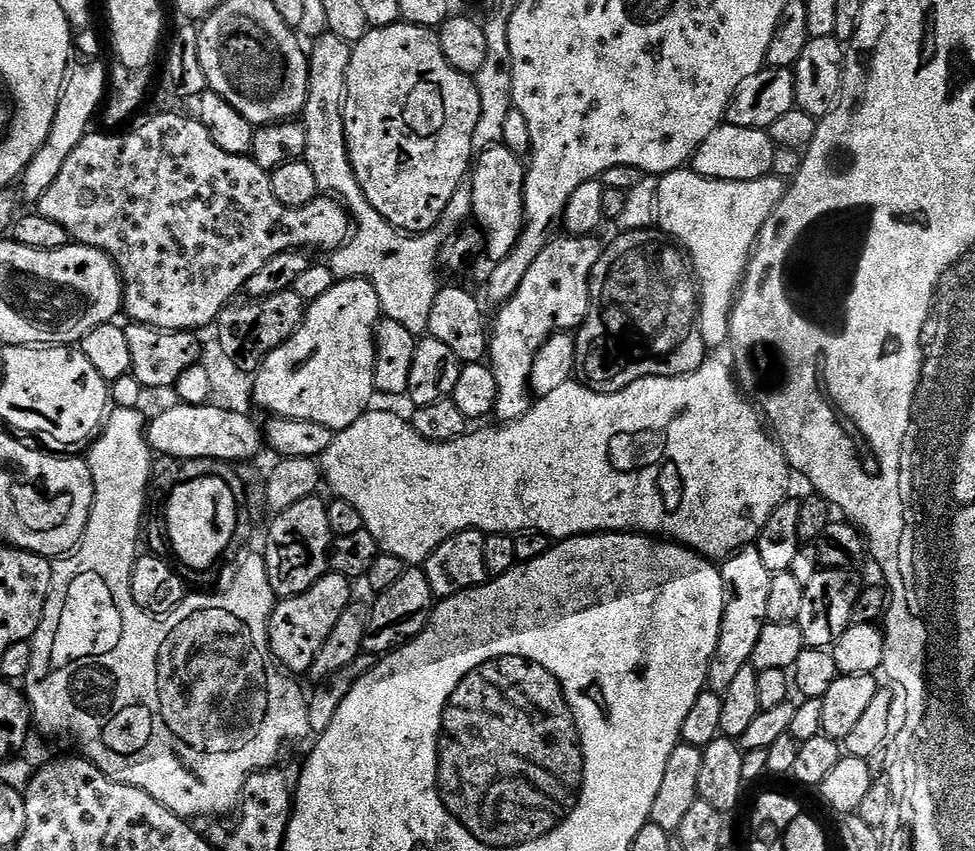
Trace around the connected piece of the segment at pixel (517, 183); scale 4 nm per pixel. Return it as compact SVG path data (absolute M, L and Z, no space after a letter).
M503 143L493 144L475 157L474 167L470 172L472 216L475 227L480 229L484 238L484 252L492 262L508 257L524 229L525 171L525 161L505 148Z

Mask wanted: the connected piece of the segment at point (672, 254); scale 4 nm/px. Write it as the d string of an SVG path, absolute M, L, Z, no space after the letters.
M659 230L620 232L617 237L617 240L614 241L609 248L607 245L607 247L601 251L598 262L594 266L592 281L590 282L588 316L575 333L576 372L578 373L579 383L584 384L595 392L621 392L626 386L630 386L642 378L650 378L651 376L688 376L694 370L701 368L706 359L704 340L698 334L700 293L698 291L696 270L692 267L692 262L688 259L684 249Z

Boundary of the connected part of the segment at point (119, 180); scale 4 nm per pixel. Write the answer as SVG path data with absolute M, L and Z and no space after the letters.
M160 112L157 116L149 118L145 124L137 126L133 132L121 131L119 134L108 134L112 136L103 136L102 133L93 131L91 134L84 136L82 142L78 142L77 148L74 149L74 154L70 154L70 159L62 166L62 171L59 172L57 180L50 186L50 190L46 190L46 194L42 194L38 205L38 211L41 216L50 218L50 222L58 222L58 226L62 226L62 230L68 232L69 237L77 244L85 244L91 248L97 248L99 252L105 252L107 256L111 258L116 264L116 269L120 271L120 281L124 284L124 307L123 311L128 312L128 320L137 324L145 324L146 326L154 326L155 328L161 328L167 332L196 332L207 326L215 325L217 318L220 316L220 311L225 308L226 305L233 303L237 299L236 296L239 292L243 293L248 287L250 278L254 278L254 274L258 271L265 262L270 262L270 258L274 258L274 254L282 254L283 252L294 252L297 250L313 250L312 248L325 248L328 254L336 251L336 249L343 246L350 235L350 213L339 200L333 198L328 194L321 194L316 197L315 200L311 200L306 206L301 208L291 208L290 206L282 206L282 202L278 202L278 198L274 198L274 190L270 190L270 182L272 177L269 169L258 166L258 162L252 159L251 155L239 156L238 154L226 154L226 150L222 150L222 146L218 146L218 142L214 142L214 138L210 138L210 130L206 130L206 126L200 124L199 119L193 118L192 120L188 116L179 116L176 112Z

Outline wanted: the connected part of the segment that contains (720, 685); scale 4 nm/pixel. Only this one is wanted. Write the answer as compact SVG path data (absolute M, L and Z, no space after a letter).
M754 544L728 557L719 565L719 570L724 583L724 613L716 653L708 667L707 687L723 694L734 682L734 677L752 661L755 643L767 624L767 599L773 575L765 567Z

